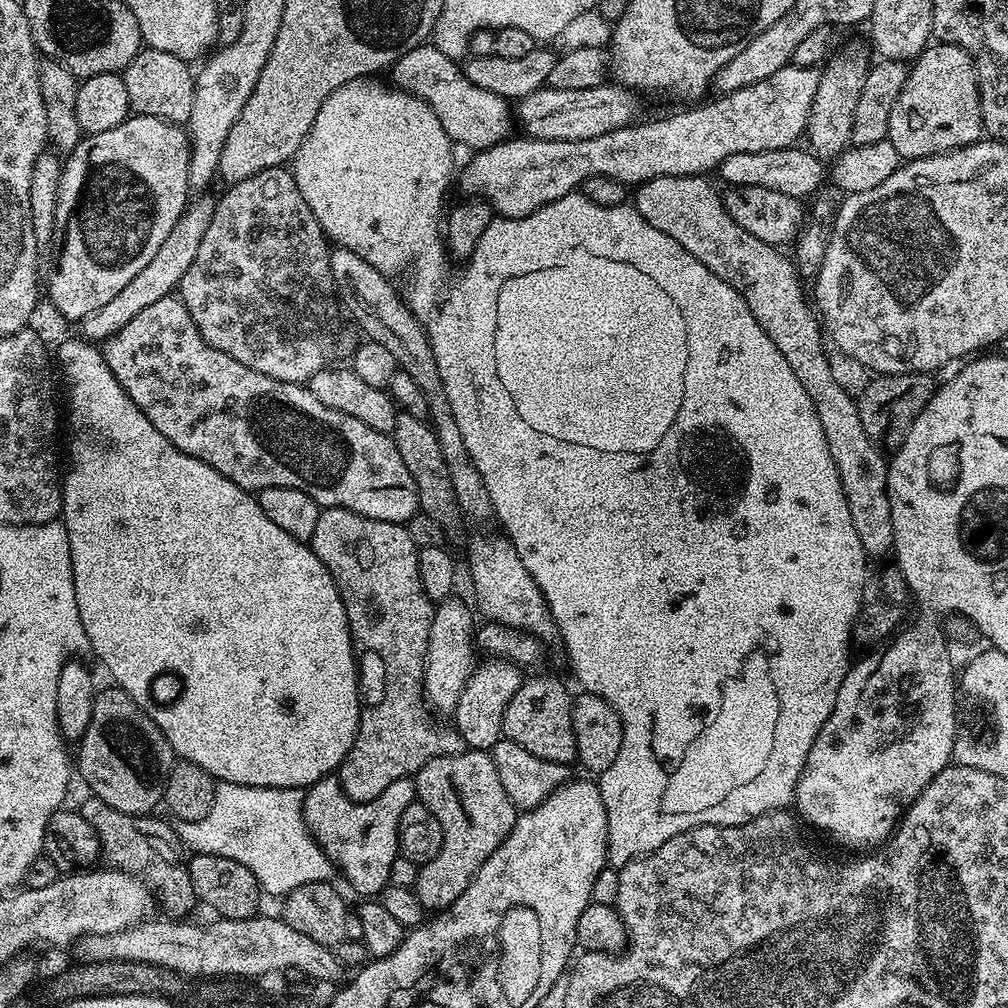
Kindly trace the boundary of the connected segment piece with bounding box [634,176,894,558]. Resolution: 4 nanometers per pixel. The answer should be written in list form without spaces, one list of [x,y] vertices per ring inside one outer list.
[[[663,176],[650,178],[645,184],[635,185],[634,207],[636,213],[654,230],[662,230],[662,234],[670,234],[682,250],[694,254],[706,270],[718,274],[722,282],[734,286],[734,290],[744,293],[746,306],[750,306],[750,314],[766,330],[770,342],[778,346],[782,358],[786,358],[790,370],[794,370],[794,378],[802,382],[802,390],[810,394],[810,402],[814,402],[814,410],[818,414],[818,422],[822,422],[822,434],[826,434],[826,446],[830,446],[830,458],[834,458],[834,466],[838,466],[838,478],[842,482],[842,490],[846,494],[846,506],[850,506],[850,522],[854,522],[854,531],[858,533],[858,542],[862,542],[865,553],[869,557],[884,556],[894,549],[894,518],[890,514],[890,498],[888,497],[888,460],[885,453],[876,447],[876,443],[866,434],[866,426],[862,426],[860,405],[842,385],[836,381],[836,372],[824,353],[824,340],[821,325],[814,315],[813,305],[804,297],[802,277],[793,261],[783,256],[779,247],[754,238],[730,214],[726,214],[723,195],[712,189],[712,184],[704,176]]]

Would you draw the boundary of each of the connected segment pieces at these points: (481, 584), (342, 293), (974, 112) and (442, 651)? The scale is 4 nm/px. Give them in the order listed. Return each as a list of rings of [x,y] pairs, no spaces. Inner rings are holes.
[[[476,536],[467,541],[468,568],[472,571],[472,588],[476,591],[475,607],[478,612],[480,607],[485,621],[516,628],[541,642],[555,641],[558,636],[556,623],[538,582],[534,582],[530,570],[526,570],[512,541],[500,536]]]
[[[336,246],[329,251],[328,257],[332,286],[336,289],[339,303],[348,307],[348,312],[356,319],[357,326],[365,332],[363,335],[379,342],[381,346],[386,346],[386,350],[394,354],[397,369],[410,374],[410,378],[414,378],[414,383],[422,390],[428,406],[427,421],[438,438],[438,446],[442,446],[442,458],[446,458],[446,470],[450,470],[450,482],[454,482],[454,494],[458,498],[461,513],[469,521],[491,521],[494,513],[490,490],[486,490],[486,482],[482,482],[482,474],[476,469],[466,450],[466,438],[462,438],[462,430],[458,430],[458,422],[454,422],[454,410],[450,410],[450,398],[446,398],[446,390],[438,374],[438,362],[434,362],[428,336],[416,321],[416,315],[409,310],[401,293],[400,296],[396,293],[396,288],[392,285],[395,283],[377,268],[370,266],[366,258],[358,258],[354,250]]]
[[[929,43],[911,61],[906,86],[890,110],[887,140],[898,150],[901,161],[907,162],[965,148],[984,135],[978,78],[970,54],[953,44]]]
[[[456,599],[442,600],[435,605],[424,659],[424,699],[433,713],[441,712],[444,716],[450,715],[451,712],[453,715],[457,711],[458,698],[462,698],[462,690],[471,678],[474,667],[473,609],[471,607],[468,609],[462,601]]]

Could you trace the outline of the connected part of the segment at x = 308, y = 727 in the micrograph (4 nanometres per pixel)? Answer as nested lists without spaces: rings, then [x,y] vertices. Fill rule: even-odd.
[[[82,338],[68,340],[60,348],[60,360],[64,363],[64,384],[68,387],[68,428],[72,431],[72,441],[68,444],[68,456],[72,461],[68,464],[69,472],[65,471],[62,476],[62,502],[64,503],[62,523],[66,526],[70,538],[70,554],[72,555],[72,569],[74,570],[74,594],[78,598],[78,614],[82,618],[82,630],[86,630],[91,655],[96,655],[104,663],[105,670],[116,679],[113,680],[115,687],[120,688],[126,694],[130,694],[130,698],[134,698],[134,702],[140,709],[162,730],[162,734],[170,742],[173,753],[181,760],[189,760],[202,766],[202,770],[210,773],[213,780],[217,782],[254,786],[255,788],[307,789],[308,785],[318,782],[322,777],[333,775],[339,769],[340,763],[346,758],[346,754],[356,737],[358,722],[360,721],[360,681],[358,679],[356,654],[352,650],[352,635],[348,629],[346,606],[342,602],[340,591],[330,574],[330,570],[326,570],[326,566],[322,566],[322,562],[312,553],[311,547],[305,541],[286,534],[286,530],[281,530],[275,522],[270,522],[270,518],[266,518],[266,510],[262,510],[259,499],[253,493],[238,487],[234,482],[230,482],[230,478],[218,474],[218,470],[206,466],[206,462],[178,450],[168,441],[166,434],[158,434],[158,426],[154,426],[154,422],[150,422],[150,418],[146,418],[146,414],[142,414],[142,410],[138,410],[138,406],[134,406],[134,402],[128,397],[126,390],[122,390],[118,378],[114,378],[103,351],[95,343],[87,342]],[[163,672],[177,672],[184,679],[184,693],[173,704],[155,704],[152,701],[152,679],[162,675]]]

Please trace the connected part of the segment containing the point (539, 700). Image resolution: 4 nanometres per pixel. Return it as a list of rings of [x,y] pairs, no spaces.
[[[532,676],[521,683],[520,688],[514,694],[514,698],[510,698],[510,702],[506,706],[506,714],[502,714],[502,736],[503,739],[510,742],[518,742],[518,746],[522,746],[522,750],[530,750],[530,754],[534,754],[534,758],[542,758],[546,762],[554,762],[555,764],[571,765],[576,760],[576,743],[574,742],[574,724],[572,722],[572,701],[573,693],[568,693],[568,688],[556,676]]]

